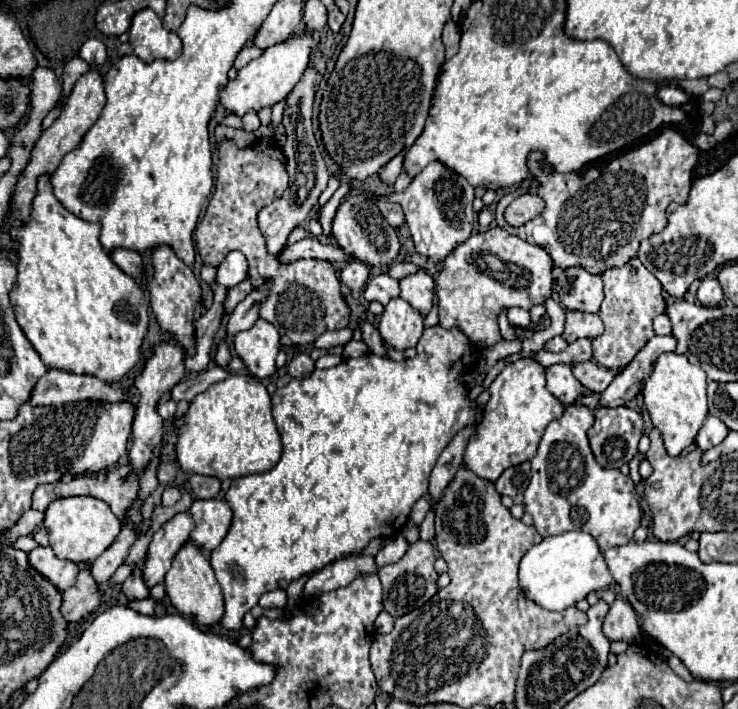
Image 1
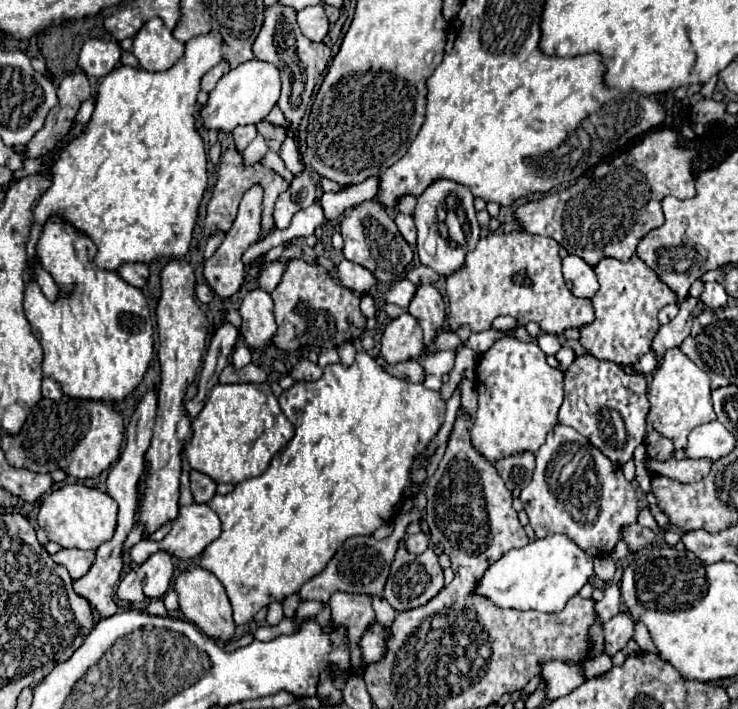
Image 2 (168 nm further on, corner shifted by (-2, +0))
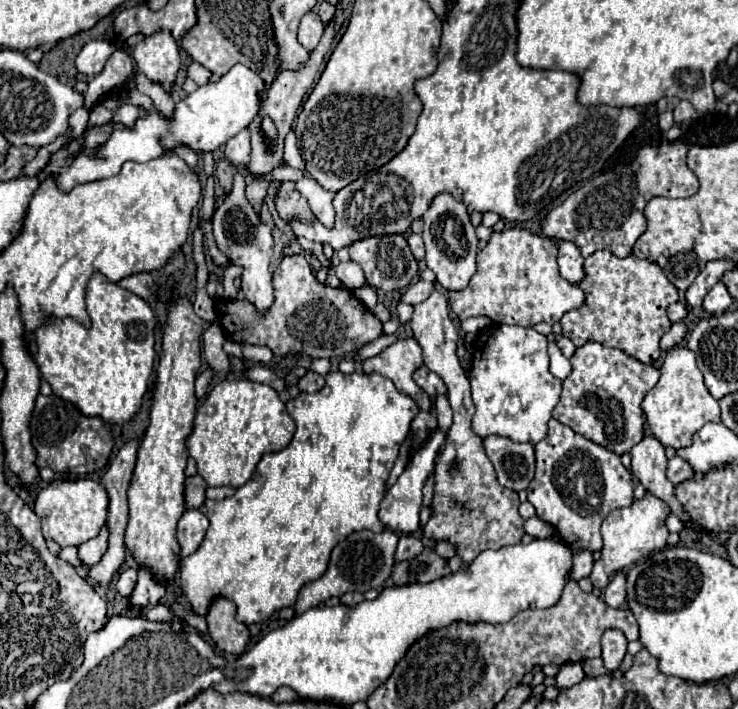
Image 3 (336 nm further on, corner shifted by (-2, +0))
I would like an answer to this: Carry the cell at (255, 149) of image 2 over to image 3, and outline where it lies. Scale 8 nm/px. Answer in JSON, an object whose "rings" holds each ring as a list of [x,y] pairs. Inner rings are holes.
{"rings":[[[237,172],[233,188],[229,196],[223,198],[223,202],[213,212],[213,236],[217,248],[227,254],[229,264],[241,266],[241,290],[245,292],[245,298],[257,306],[257,310],[265,312],[269,304],[273,304],[273,284],[271,284],[271,272],[269,272],[269,260],[273,254],[273,238],[271,228],[259,218],[255,208],[249,204],[245,196],[245,174]]]}

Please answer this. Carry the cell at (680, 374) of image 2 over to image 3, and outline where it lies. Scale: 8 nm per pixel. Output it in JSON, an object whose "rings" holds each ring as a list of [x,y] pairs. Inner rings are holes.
{"rings":[[[675,346],[667,352],[661,366],[661,378],[645,396],[641,408],[647,416],[647,424],[653,436],[663,446],[673,446],[675,450],[687,448],[691,444],[693,432],[697,432],[697,428],[701,428],[705,422],[721,422],[719,402],[705,388],[703,374],[697,368],[693,352],[683,346]]]}

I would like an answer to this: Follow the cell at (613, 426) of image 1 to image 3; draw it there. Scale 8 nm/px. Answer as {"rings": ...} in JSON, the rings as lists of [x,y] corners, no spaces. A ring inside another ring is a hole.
{"rings":[[[587,342],[577,348],[571,356],[571,366],[573,372],[563,380],[563,392],[553,408],[553,418],[617,456],[629,452],[643,438],[645,414],[641,402],[657,384],[659,370],[639,362],[623,350],[607,348],[599,342]]]}

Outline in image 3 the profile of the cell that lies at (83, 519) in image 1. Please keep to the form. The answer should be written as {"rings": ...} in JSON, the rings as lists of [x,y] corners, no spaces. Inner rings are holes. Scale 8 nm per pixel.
{"rings":[[[91,478],[53,480],[35,498],[35,512],[43,520],[43,536],[55,540],[61,548],[79,546],[95,538],[101,526],[107,522],[107,508],[109,498],[105,496],[105,488],[101,488],[101,484]]]}

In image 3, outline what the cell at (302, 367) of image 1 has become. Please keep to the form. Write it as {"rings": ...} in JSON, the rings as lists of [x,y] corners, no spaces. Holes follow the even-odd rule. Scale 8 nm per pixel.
{"rings":[[[309,370],[309,372],[299,380],[297,386],[299,386],[301,392],[309,392],[309,394],[313,394],[313,392],[319,392],[319,390],[325,386],[325,378]]]}

